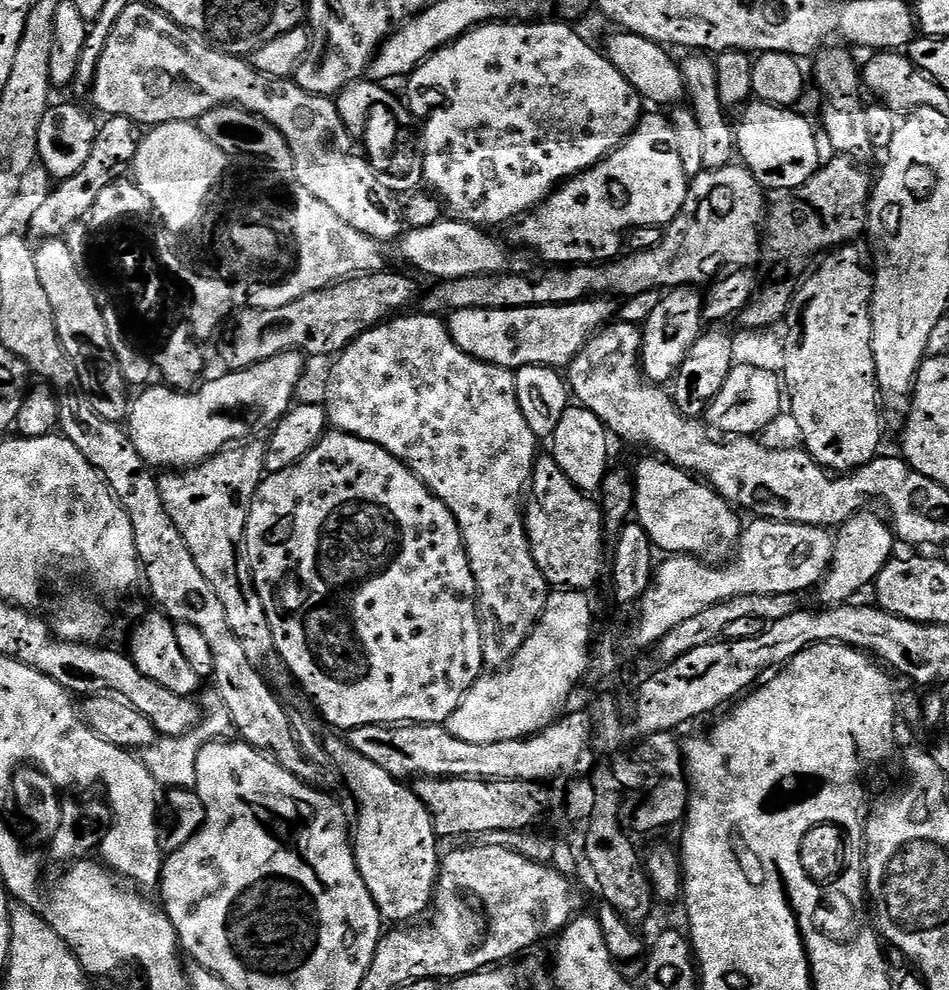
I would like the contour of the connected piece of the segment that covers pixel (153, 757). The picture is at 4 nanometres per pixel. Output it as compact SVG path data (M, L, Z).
M214 688L203 691L200 696L202 717L199 725L190 734L161 737L152 746L141 751L140 757L157 784L166 788L195 789L197 782L197 755L207 744L232 742L238 738L237 727L226 709L222 698Z

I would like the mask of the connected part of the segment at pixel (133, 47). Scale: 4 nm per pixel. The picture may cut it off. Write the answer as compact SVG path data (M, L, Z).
M134 2L130 6L126 6L126 11L122 13L122 18L118 18L118 22L114 22L114 30L110 34L110 38L106 42L106 50L102 50L102 58L98 62L98 70L96 71L96 81L90 93L90 100L96 103L96 108L100 112L104 112L105 117L121 116L122 118L130 118L136 125L155 126L157 124L199 121L202 114L206 114L215 108L236 105L241 108L248 109L249 112L256 113L260 108L260 83L262 83L263 74L257 72L247 59L231 56L225 52L221 52L219 48L205 42L201 37L187 32L182 26L178 26L166 13L160 12L156 8L151 8L147 2Z

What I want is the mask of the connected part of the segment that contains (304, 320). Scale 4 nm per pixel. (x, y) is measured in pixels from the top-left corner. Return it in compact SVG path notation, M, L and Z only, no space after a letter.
M381 270L368 275L353 276L351 279L320 289L316 293L308 293L277 309L245 307L245 312L236 320L236 333L232 336L232 344L224 348L224 360L228 363L227 367L232 370L249 368L259 361L277 356L280 352L299 352L308 358L311 356L335 357L349 344L353 344L363 332L370 332L389 318L411 309L408 307L416 296L415 282L400 272L388 271Z

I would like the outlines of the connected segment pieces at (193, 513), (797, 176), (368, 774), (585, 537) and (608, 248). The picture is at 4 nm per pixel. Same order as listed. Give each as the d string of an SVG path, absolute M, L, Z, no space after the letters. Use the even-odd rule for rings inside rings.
M248 442L243 446L229 446L216 456L204 460L201 464L183 470L172 470L159 477L162 506L166 506L166 514L174 522L178 534L186 542L194 562L198 562L198 570L202 570L202 578L214 586L214 594L218 594L218 602L222 602L222 610L226 610L226 622L230 622L230 630L242 642L242 650L246 650L246 658L256 668L270 678L273 685L286 686L292 684L294 677L276 654L274 634L270 622L266 618L266 610L262 606L262 598L258 598L256 587L252 585L252 569L248 566L248 553L244 550L244 535L248 529L248 515L254 494L258 490L264 471L265 445L260 442Z
M752 102L743 109L744 117L735 125L736 146L743 167L752 172L752 177L764 187L790 188L797 190L819 171L820 144L816 132L804 116L792 108L775 108L772 104ZM745 111L745 112L744 112ZM744 159L744 160L743 160Z
M347 739L328 740L326 744L328 760L336 767L338 775L344 779L350 795L356 799L356 808L360 813L354 816L354 851L356 869L362 874L362 882L366 882L366 890L370 890L370 898L378 906L381 917L385 921L412 922L419 912L427 913L433 907L436 894L436 880L440 877L442 851L436 843L438 837L432 821L432 812L418 798L418 794L405 781L386 774L380 766L374 766L370 758L362 758L358 750L348 744Z
M544 454L537 459L532 471L530 491L526 496L524 510L524 525L528 531L528 541L534 562L538 570L546 578L546 582L556 590L571 590L573 592L587 593L600 580L600 575L606 572L606 556L604 560L604 513L600 505L591 495L585 494L575 488L566 478L566 474L558 466L558 462L551 454Z
M652 110L649 116L648 113L641 115L635 131L620 147L598 161L594 167L565 180L543 204L523 217L511 229L513 238L520 243L517 245L523 246L529 253L537 252L544 260L553 260L551 263L556 266L603 264L621 255L620 235L623 232L631 233L641 228L655 229L656 224L671 224L686 202L690 178L686 170L682 170L682 150L678 150L678 134L674 134L671 119L667 115L659 116L656 112L659 111Z

